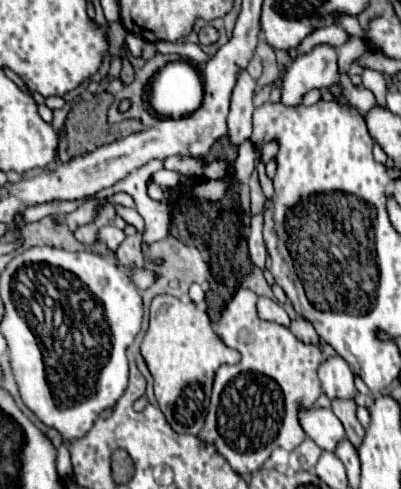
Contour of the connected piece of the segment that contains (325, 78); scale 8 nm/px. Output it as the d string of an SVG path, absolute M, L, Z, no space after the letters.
M318 45L310 53L300 55L282 77L282 103L288 107L300 105L300 99L310 89L340 85L336 47Z

